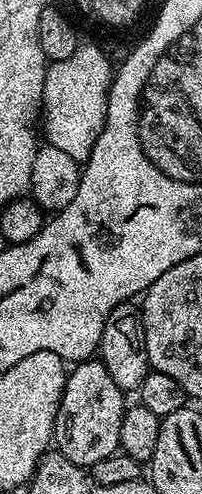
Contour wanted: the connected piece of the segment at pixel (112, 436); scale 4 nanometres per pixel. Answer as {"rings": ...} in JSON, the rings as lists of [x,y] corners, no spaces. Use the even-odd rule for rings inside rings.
{"rings":[[[92,357],[76,362],[67,372],[55,418],[53,443],[58,454],[84,469],[95,467],[97,461],[105,461],[105,457],[116,454],[120,450],[121,421],[125,410],[123,399],[125,392],[113,377],[109,377],[109,369],[105,369],[102,359]]]}

